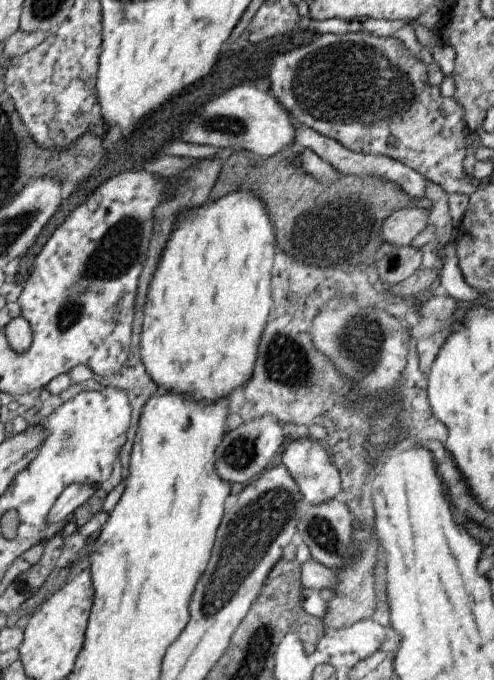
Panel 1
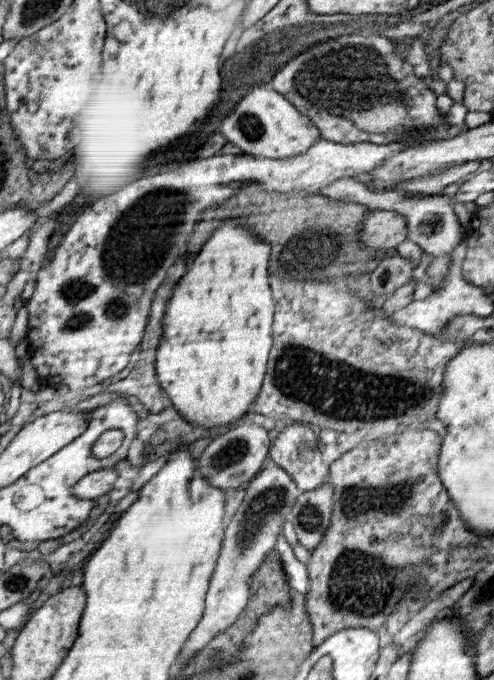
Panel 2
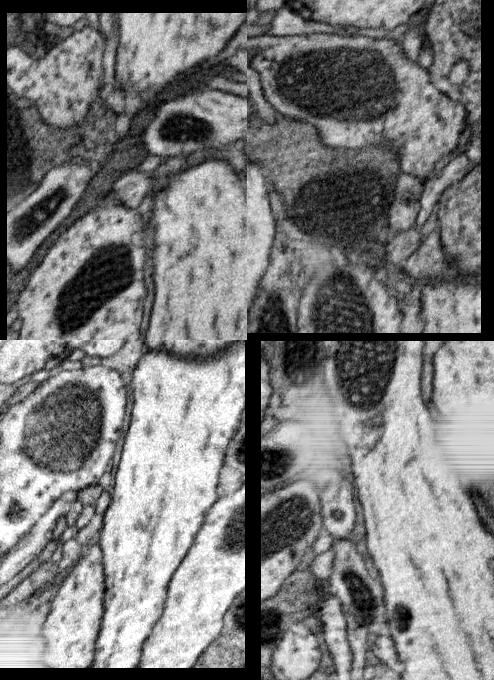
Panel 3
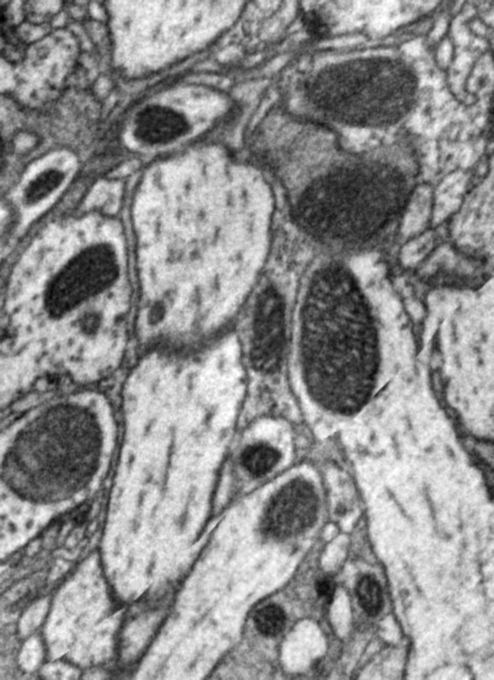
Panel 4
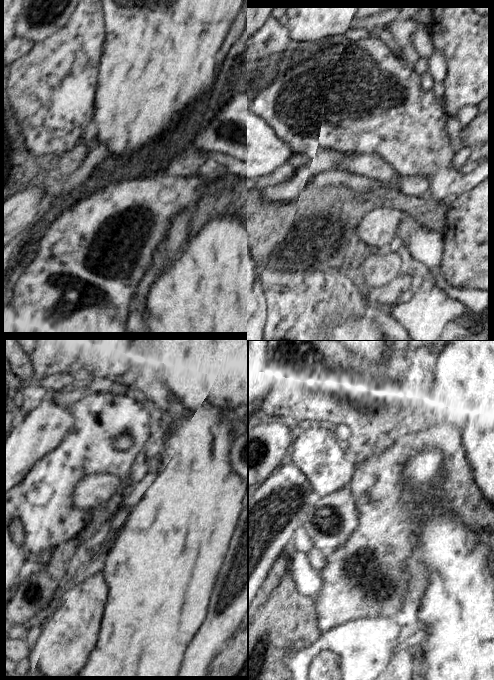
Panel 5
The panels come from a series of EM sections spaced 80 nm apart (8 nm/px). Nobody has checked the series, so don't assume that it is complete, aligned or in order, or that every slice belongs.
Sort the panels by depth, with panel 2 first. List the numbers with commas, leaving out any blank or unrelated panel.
2, 5, 1, 3, 4

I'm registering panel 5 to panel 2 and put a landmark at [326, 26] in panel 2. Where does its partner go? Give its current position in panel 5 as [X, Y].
[309, 49]

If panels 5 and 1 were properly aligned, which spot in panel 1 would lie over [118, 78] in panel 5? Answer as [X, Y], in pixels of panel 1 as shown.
[117, 77]

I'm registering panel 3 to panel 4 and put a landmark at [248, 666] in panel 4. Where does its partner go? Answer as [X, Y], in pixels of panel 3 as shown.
[225, 656]

